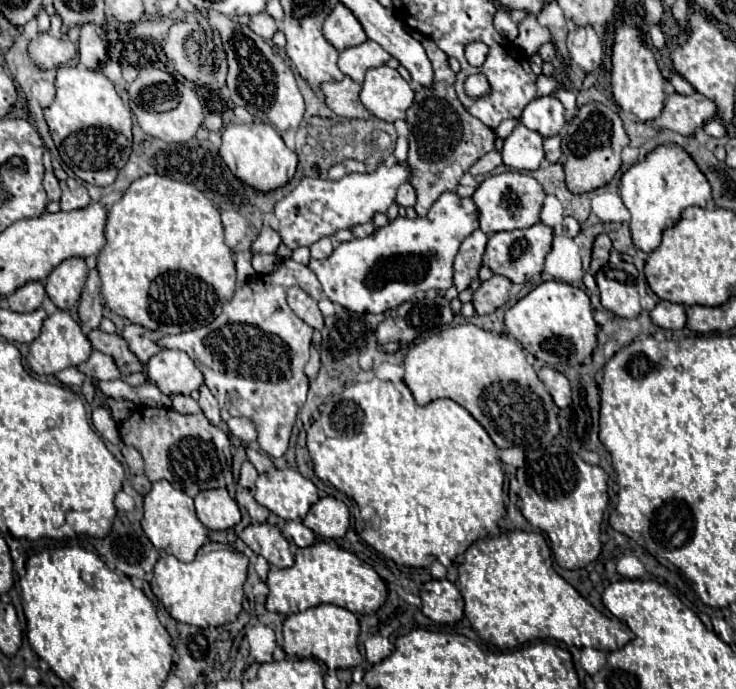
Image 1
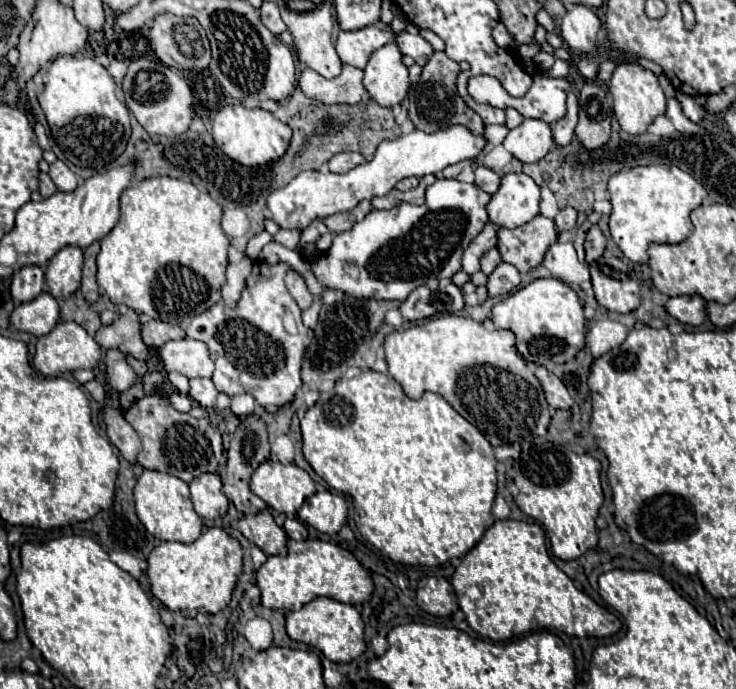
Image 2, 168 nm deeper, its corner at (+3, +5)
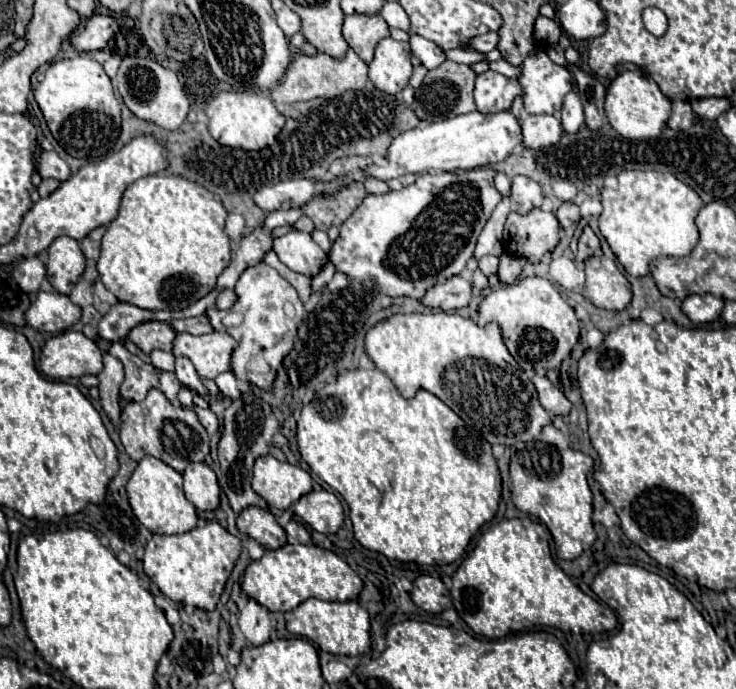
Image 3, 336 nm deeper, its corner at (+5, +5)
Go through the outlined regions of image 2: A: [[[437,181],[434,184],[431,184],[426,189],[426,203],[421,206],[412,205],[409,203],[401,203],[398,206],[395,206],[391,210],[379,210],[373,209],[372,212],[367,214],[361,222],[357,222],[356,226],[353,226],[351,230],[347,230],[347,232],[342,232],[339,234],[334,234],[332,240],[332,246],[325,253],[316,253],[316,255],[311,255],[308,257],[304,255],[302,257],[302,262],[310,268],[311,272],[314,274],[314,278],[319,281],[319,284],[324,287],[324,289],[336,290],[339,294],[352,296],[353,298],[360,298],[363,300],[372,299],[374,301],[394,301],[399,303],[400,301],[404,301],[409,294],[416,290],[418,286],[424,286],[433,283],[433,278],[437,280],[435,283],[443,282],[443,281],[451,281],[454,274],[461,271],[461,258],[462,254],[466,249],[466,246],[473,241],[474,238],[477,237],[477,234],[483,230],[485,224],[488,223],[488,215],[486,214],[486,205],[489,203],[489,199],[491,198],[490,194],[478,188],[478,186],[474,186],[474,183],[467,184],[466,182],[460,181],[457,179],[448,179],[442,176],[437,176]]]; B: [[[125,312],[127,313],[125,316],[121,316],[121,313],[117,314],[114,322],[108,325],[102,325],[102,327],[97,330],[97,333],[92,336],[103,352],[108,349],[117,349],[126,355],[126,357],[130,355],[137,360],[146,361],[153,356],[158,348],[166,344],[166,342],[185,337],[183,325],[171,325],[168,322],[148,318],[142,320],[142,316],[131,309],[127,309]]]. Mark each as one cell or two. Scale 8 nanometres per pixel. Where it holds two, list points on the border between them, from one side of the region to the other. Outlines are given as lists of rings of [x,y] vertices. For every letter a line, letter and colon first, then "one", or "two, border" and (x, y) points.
A: one
B: two, border (141, 319), (139, 323), (141, 341), (153, 353)

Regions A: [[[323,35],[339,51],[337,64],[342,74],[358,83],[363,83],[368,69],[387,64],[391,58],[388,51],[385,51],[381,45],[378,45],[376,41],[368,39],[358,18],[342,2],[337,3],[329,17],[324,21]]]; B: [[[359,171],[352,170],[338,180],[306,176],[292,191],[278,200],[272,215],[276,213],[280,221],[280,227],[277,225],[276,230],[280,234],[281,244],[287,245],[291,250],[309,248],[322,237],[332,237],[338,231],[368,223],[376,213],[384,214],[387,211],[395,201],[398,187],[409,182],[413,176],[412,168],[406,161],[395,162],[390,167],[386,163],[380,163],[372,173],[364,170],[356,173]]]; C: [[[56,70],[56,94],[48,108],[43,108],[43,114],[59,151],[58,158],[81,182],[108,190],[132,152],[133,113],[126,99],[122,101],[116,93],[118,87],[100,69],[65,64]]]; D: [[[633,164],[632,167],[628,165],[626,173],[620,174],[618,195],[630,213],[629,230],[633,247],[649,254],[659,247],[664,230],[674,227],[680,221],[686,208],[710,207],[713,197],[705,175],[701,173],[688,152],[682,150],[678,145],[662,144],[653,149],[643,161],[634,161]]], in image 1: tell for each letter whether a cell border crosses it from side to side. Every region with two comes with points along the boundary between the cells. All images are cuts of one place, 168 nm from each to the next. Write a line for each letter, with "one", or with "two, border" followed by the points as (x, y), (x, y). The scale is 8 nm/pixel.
A: two, border (367, 38), (364, 42), (348, 46), (339, 52)
B: one
C: one
D: one

